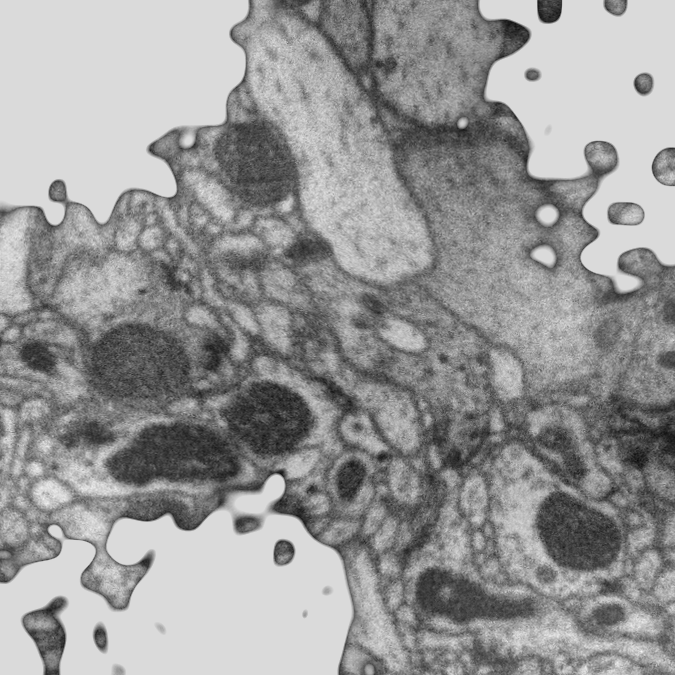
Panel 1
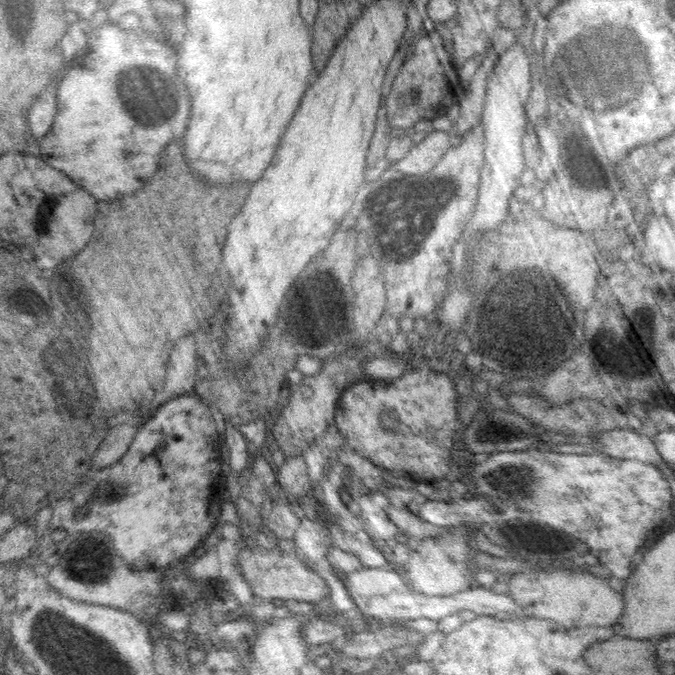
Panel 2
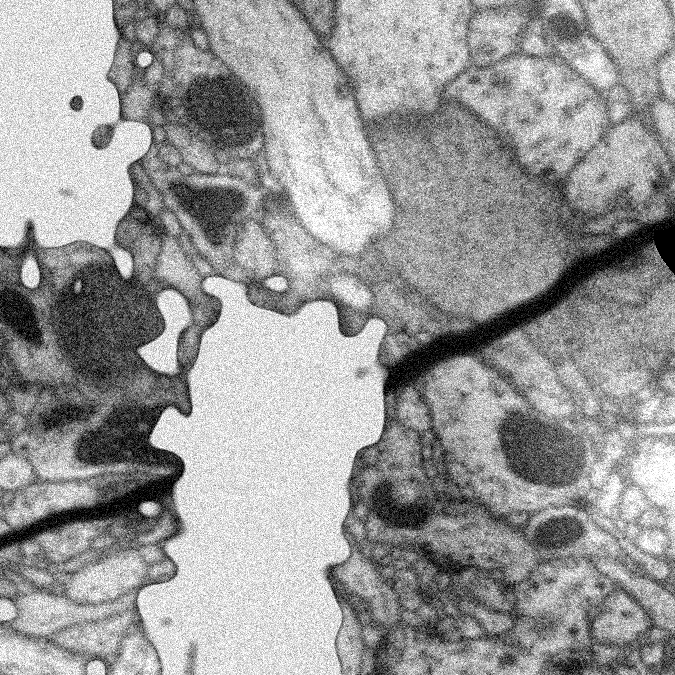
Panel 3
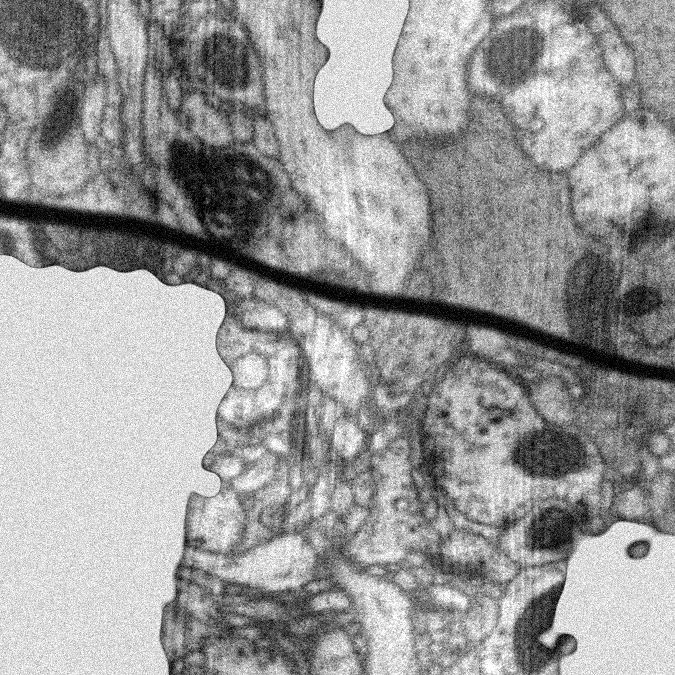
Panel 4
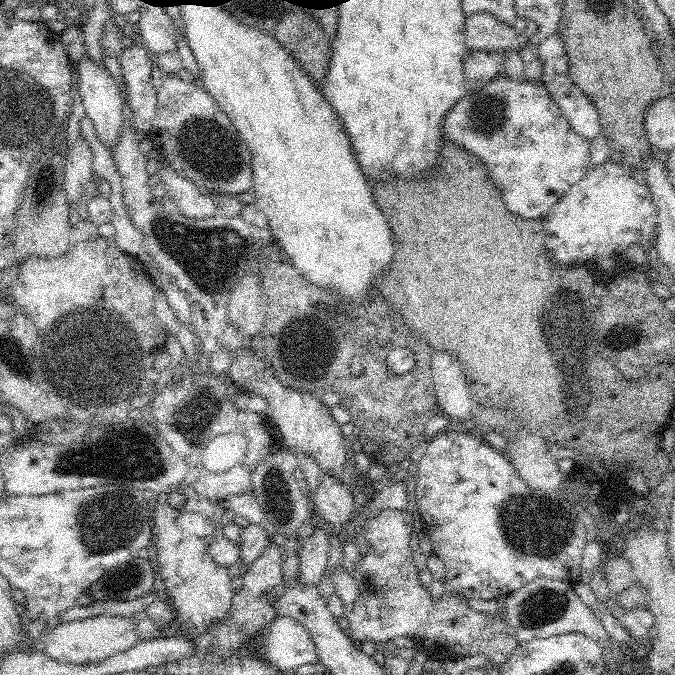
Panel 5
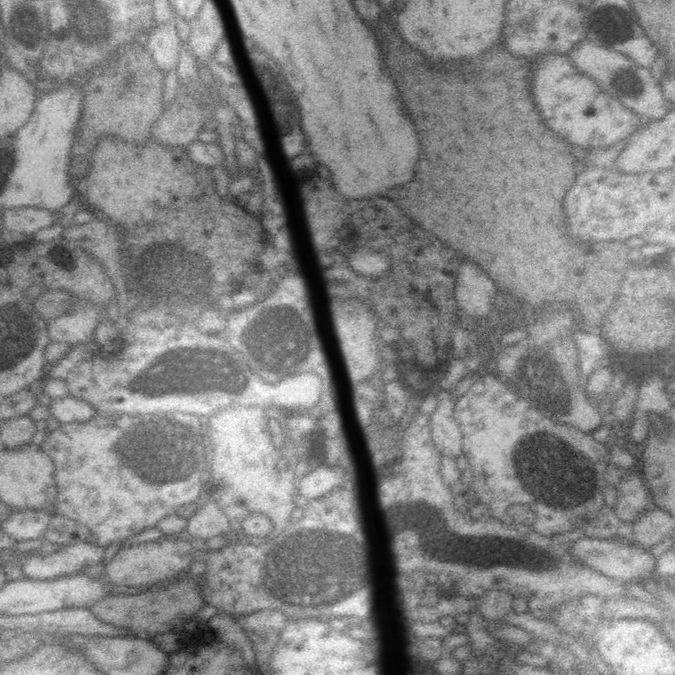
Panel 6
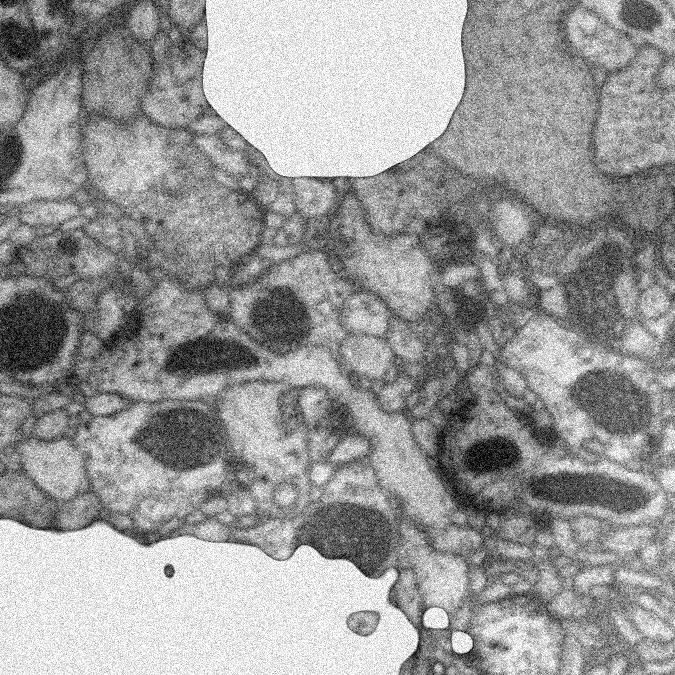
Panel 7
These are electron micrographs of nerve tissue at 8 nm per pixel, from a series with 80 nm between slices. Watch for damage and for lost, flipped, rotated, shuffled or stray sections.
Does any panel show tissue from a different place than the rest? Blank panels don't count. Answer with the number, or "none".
none

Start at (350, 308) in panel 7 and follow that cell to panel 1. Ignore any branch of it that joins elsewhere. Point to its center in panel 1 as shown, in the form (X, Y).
(358, 428)

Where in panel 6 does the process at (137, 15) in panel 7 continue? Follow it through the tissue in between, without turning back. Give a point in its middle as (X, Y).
(164, 42)

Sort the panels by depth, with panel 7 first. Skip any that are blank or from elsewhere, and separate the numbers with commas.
7, 6, 1, 3, 5, 4, 2

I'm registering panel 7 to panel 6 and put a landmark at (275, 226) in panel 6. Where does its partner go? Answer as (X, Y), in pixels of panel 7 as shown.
(266, 207)

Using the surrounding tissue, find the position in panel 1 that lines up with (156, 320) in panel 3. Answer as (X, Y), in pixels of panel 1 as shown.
(193, 361)

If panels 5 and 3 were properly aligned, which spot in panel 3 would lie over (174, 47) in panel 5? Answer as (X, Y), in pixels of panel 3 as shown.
(184, 11)

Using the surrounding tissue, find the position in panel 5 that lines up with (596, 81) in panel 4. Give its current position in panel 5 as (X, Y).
(563, 142)

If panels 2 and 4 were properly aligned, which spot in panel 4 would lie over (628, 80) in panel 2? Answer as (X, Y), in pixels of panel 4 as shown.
(19, 38)

